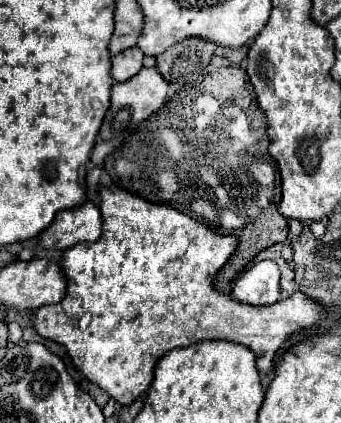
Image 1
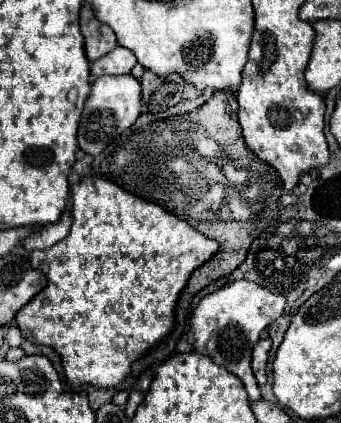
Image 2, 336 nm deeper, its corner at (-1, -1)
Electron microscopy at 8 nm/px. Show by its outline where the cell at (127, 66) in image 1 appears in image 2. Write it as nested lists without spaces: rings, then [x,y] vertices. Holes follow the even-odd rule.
[[[117,47],[115,51],[103,55],[95,63],[91,63],[91,75],[93,77],[99,77],[99,75],[125,75],[133,69],[135,63],[137,63],[137,59],[131,51],[127,51],[125,47]]]

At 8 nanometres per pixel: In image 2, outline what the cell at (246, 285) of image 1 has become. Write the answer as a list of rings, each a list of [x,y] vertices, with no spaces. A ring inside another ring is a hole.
[[[233,281],[205,295],[193,309],[191,333],[195,337],[195,351],[211,357],[217,365],[237,375],[243,381],[251,403],[255,403],[261,397],[257,379],[251,371],[253,347],[259,341],[263,329],[267,329],[285,311],[285,305],[287,301],[283,299],[283,295],[271,293],[265,287],[259,287],[251,281]]]

